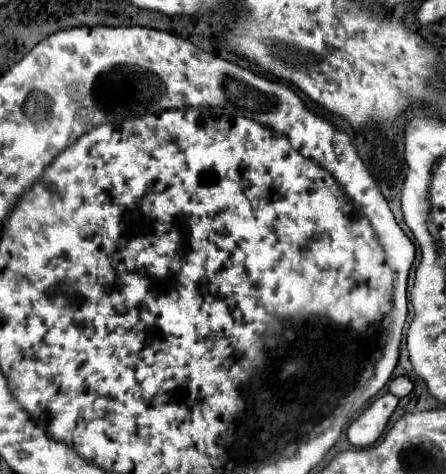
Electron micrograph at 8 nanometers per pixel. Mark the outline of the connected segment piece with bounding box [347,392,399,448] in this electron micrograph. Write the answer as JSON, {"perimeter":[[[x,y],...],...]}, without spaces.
{"perimeter":[[[385,394],[381,398],[377,398],[347,430],[347,438],[353,446],[357,448],[367,448],[373,446],[381,434],[385,432],[385,426],[391,418],[391,414],[395,412],[399,404],[399,398],[393,394]]]}

